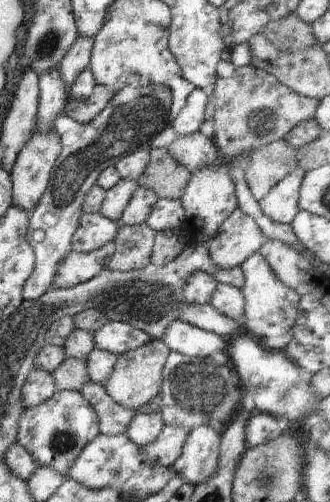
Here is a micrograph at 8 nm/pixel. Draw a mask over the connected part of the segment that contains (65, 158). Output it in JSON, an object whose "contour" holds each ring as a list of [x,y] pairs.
{"contour":[[[130,85],[115,93],[106,108],[86,124],[76,122],[64,114],[60,114],[53,122],[53,128],[61,140],[61,151],[54,163],[50,182],[30,214],[29,236],[35,230],[42,230],[44,240],[38,242],[28,238],[28,244],[35,254],[35,265],[23,286],[24,299],[36,300],[51,288],[58,263],[71,250],[71,236],[79,225],[78,217],[83,213],[84,197],[100,173],[105,168],[114,167],[116,161],[124,155],[152,147],[155,136],[168,125],[171,104],[172,93],[166,85]]]}

